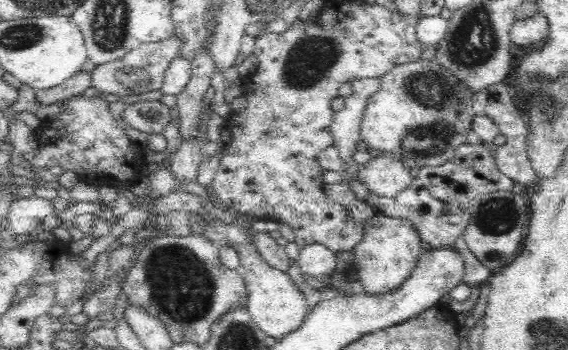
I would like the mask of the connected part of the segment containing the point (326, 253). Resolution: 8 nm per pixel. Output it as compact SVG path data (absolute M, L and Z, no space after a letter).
M320 243L307 245L300 248L297 263L302 273L321 279L329 277L335 271L335 254Z

